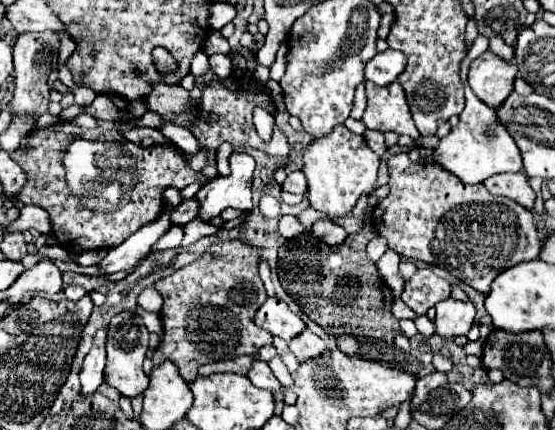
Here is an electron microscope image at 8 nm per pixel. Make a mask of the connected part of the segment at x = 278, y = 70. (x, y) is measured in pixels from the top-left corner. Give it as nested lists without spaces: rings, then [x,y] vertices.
[[[282,44],[280,50],[278,50],[278,56],[276,56],[276,62],[270,68],[270,80],[280,82],[280,78],[284,76],[284,70],[286,70],[286,54],[288,54],[288,46]]]

